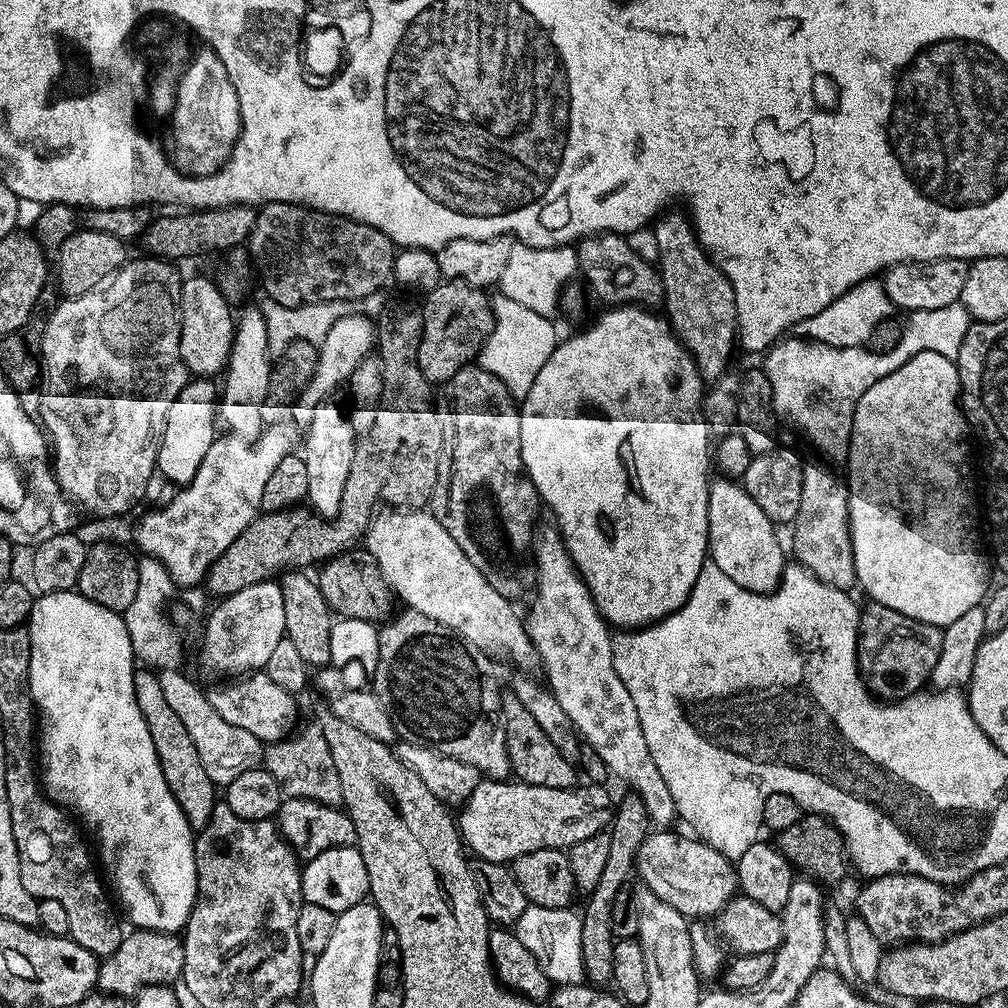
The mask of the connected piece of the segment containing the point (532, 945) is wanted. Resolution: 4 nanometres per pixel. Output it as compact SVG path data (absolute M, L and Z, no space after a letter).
M529 904L522 918L514 925L516 937L534 954L538 966L546 974L546 978L553 985L583 984L586 977L584 974L584 962L582 960L582 922L581 913L572 912L571 907L547 908L537 904Z

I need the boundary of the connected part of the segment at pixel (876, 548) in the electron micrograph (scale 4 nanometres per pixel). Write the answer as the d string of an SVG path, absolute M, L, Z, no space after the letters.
M923 352L910 362L898 366L894 374L886 374L858 402L852 419L852 441L848 447L848 529L852 535L852 549L854 550L854 566L856 567L856 584L864 587L869 601L876 601L882 606L898 610L899 614L908 615L918 622L932 623L945 629L950 622L962 618L966 610L974 610L983 605L989 591L988 564L976 545L976 500L972 497L972 488L968 485L968 436L970 427L964 416L964 409L960 403L960 375L956 369L953 357Z

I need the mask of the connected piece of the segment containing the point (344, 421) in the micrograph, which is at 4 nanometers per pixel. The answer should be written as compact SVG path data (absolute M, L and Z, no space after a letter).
M336 398L326 399L312 409L307 417L308 432L306 428L302 436L302 455L308 482L306 500L311 511L321 518L334 518L338 514L342 506L342 490L346 490L346 477L350 475L350 462L354 462L358 437L348 413L349 409L343 408Z

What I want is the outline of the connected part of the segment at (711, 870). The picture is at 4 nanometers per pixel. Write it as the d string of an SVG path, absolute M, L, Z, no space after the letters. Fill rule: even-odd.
M660 830L640 847L634 869L639 883L654 890L662 902L674 906L689 918L715 918L738 892L736 865L724 853L695 835L679 836L672 830ZM656 836L656 837L655 837Z

